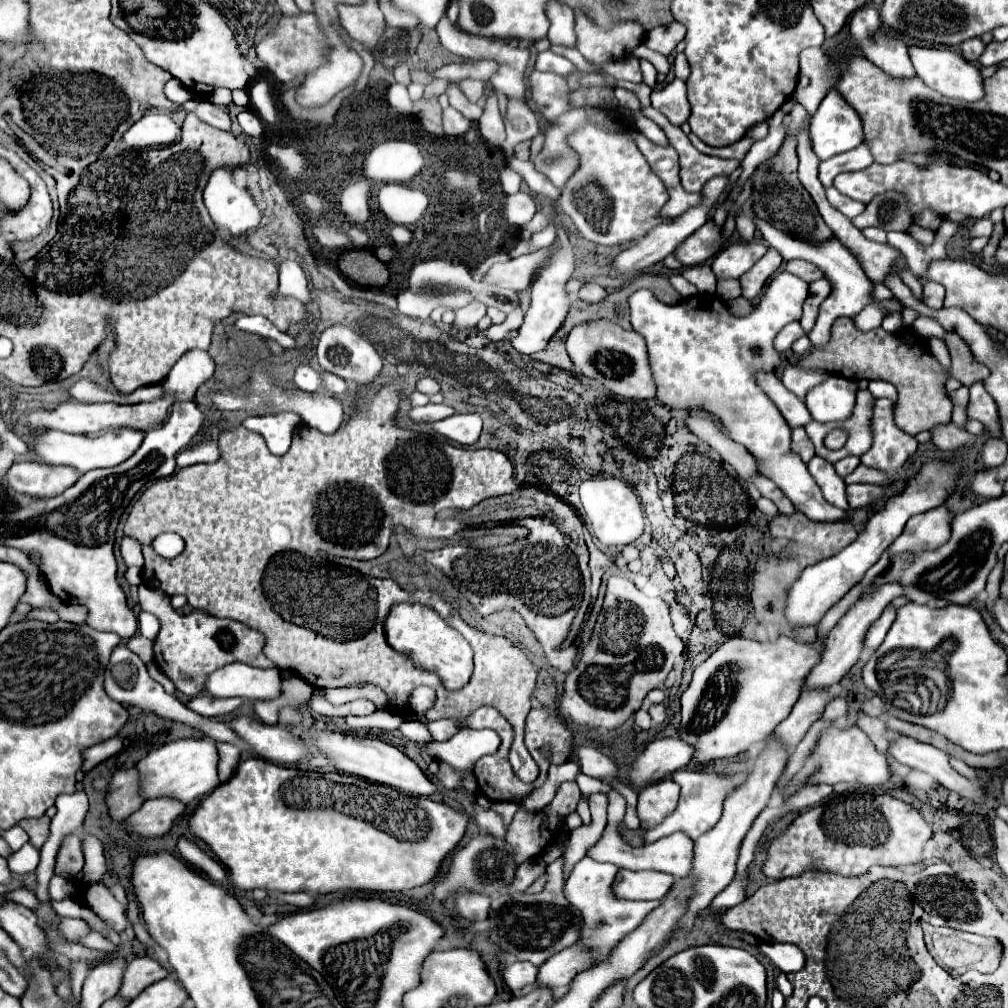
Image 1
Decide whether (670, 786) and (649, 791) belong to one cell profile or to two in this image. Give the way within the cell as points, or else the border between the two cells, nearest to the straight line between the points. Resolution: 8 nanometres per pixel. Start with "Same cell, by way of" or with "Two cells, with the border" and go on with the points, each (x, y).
Same cell, by way of (660, 798)

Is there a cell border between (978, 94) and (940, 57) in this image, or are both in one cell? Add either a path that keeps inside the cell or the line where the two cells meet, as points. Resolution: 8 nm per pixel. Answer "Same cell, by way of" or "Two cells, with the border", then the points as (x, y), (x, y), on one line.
Same cell, by way of (956, 75)

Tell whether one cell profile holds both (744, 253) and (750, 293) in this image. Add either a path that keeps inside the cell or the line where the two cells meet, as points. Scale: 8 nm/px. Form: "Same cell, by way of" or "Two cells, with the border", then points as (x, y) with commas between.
Two cells, with the border (739, 279), (760, 258), (767, 254), (769, 247)

